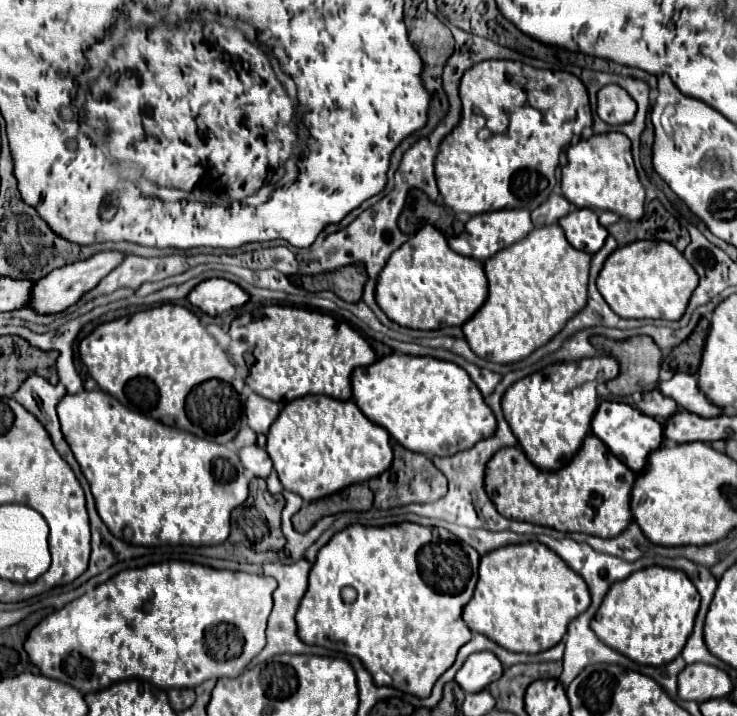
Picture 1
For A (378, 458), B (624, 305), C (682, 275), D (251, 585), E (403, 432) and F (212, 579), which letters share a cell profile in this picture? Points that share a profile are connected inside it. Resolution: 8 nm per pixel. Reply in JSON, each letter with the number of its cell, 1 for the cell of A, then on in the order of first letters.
{"A":1,"B":2,"C":2,"D":3,"E":4,"F":3}

